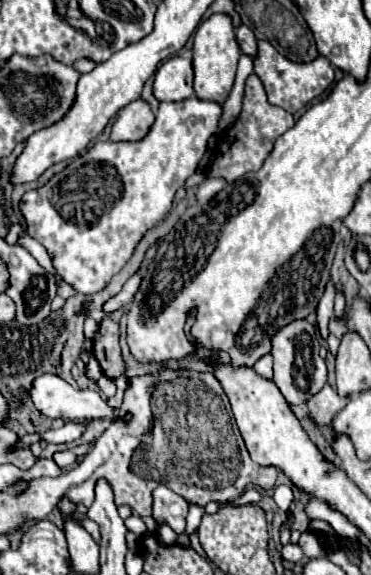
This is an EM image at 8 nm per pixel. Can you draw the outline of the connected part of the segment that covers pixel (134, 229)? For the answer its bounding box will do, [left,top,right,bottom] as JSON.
[21,95,221,295]

